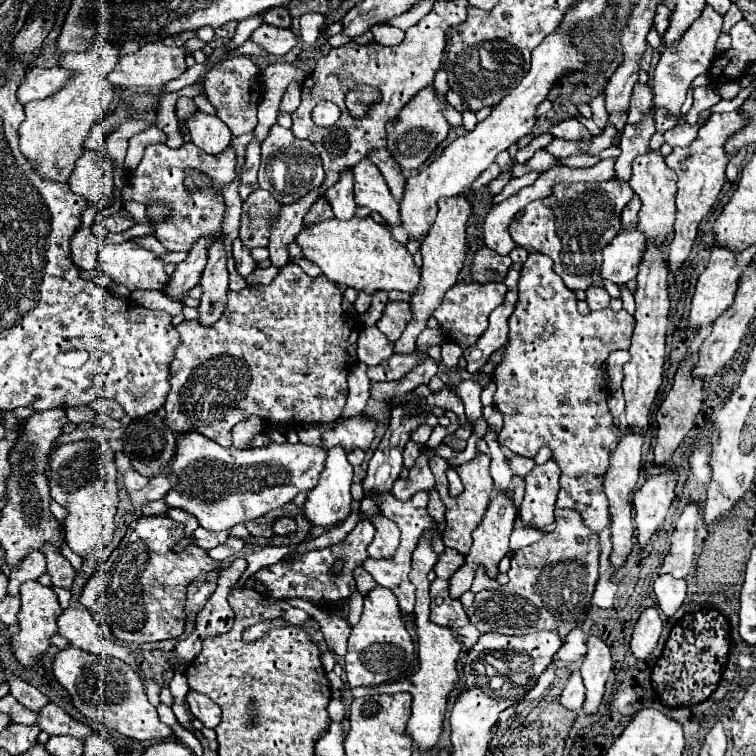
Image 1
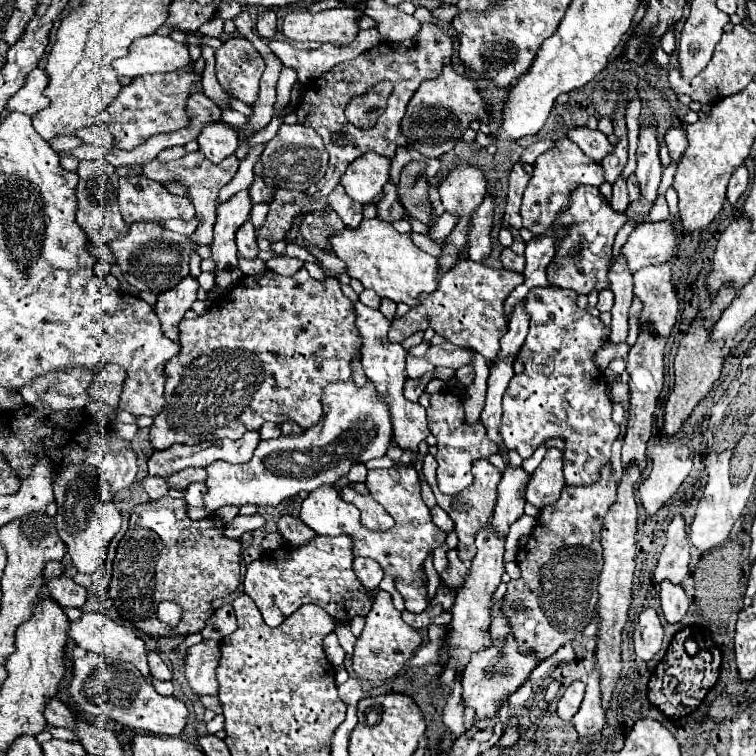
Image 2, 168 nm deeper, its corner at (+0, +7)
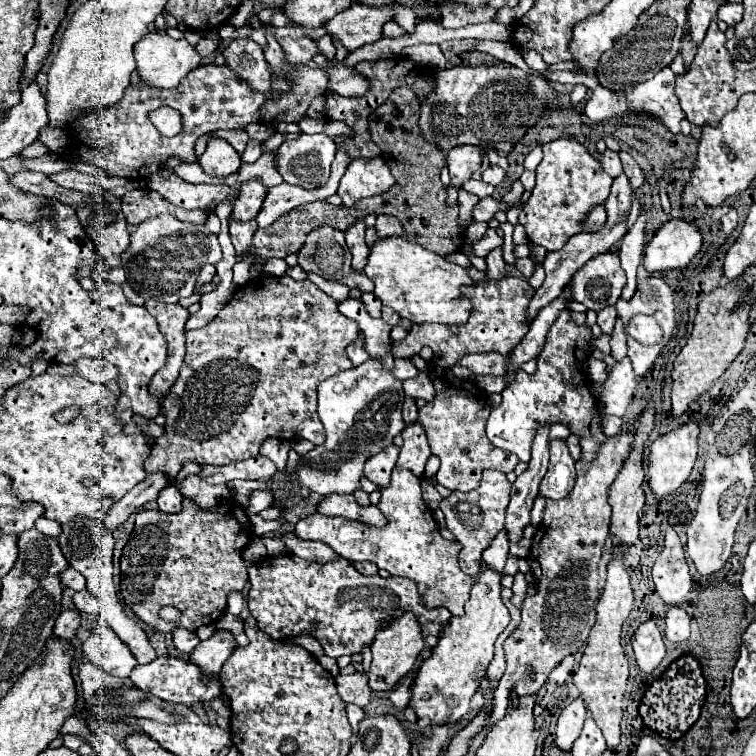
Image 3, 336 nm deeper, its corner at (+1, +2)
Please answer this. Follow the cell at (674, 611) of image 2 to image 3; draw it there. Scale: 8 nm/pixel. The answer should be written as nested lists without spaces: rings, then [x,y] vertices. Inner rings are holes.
[[[671,607],[665,617],[665,637],[671,643],[681,643],[689,639],[689,615],[681,607]]]

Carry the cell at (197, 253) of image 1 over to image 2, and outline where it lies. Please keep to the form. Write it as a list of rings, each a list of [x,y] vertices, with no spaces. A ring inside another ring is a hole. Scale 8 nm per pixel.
[[[188,274],[186,278],[182,278],[182,282],[178,282],[178,286],[174,286],[174,290],[166,290],[166,294],[158,294],[158,302],[154,310],[168,338],[178,342],[178,322],[184,318],[184,312],[196,300],[196,292],[198,292],[198,280]]]

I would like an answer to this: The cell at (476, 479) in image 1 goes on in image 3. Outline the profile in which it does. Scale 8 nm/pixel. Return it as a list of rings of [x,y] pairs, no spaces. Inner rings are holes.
[[[485,471],[481,485],[469,493],[451,493],[447,499],[441,501],[441,511],[445,513],[447,529],[455,535],[455,539],[463,545],[459,553],[459,565],[465,575],[475,577],[481,569],[481,553],[489,547],[495,535],[505,525],[505,509],[509,505],[509,491],[511,483],[507,481],[505,473],[499,471]]]

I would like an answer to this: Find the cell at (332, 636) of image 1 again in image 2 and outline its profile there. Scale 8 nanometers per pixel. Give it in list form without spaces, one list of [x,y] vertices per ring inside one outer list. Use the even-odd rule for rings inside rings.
[[[334,622],[334,632],[336,632],[336,636],[338,636],[338,642],[340,642],[340,646],[346,650],[346,654],[350,656],[352,654],[352,650],[354,650],[354,640],[356,640],[356,636],[352,634],[352,630],[350,630],[350,626],[346,624],[346,626],[338,626],[338,622]]]

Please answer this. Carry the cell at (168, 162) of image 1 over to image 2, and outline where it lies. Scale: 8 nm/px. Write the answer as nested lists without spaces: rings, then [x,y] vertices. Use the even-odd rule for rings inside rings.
[[[196,150],[196,152],[186,152],[182,158],[172,160],[172,162],[162,162],[158,158],[152,158],[142,166],[142,174],[150,180],[160,182],[160,184],[178,182],[186,188],[188,200],[196,208],[196,220],[198,220],[198,228],[188,236],[188,240],[194,242],[194,244],[206,244],[208,246],[212,242],[212,228],[214,228],[214,222],[216,222],[218,192],[220,192],[222,186],[226,186],[234,178],[234,174],[238,170],[238,164],[240,164],[240,160],[234,154],[230,158],[224,158],[220,164],[214,164],[200,150]]]

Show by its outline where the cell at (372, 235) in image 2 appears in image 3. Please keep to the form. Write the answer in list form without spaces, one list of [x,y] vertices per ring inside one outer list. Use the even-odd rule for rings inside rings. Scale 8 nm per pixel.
[[[405,237],[379,239],[371,247],[365,273],[375,281],[373,293],[383,301],[383,305],[395,309],[411,323],[465,325],[471,315],[471,301],[461,293],[463,285],[475,283],[467,271],[455,263],[445,261],[437,253],[427,251],[425,247],[409,243]]]

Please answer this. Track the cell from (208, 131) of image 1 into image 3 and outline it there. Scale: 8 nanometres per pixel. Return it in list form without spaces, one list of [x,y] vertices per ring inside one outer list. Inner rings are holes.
[[[213,137],[205,153],[199,157],[199,165],[207,175],[227,177],[241,167],[241,157],[227,141]]]

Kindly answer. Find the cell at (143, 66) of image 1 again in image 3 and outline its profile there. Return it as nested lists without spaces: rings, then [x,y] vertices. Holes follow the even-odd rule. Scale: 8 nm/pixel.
[[[149,33],[145,39],[139,39],[135,45],[135,61],[141,71],[141,79],[153,87],[177,87],[177,83],[193,69],[201,65],[201,55],[185,39],[171,39],[169,35]]]

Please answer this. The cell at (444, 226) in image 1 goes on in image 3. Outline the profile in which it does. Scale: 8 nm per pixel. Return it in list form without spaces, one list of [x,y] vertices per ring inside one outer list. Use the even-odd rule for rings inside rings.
[[[465,145],[465,147],[453,147],[447,153],[447,169],[451,175],[451,185],[463,185],[465,181],[471,179],[475,171],[479,171],[483,165],[483,155],[481,149],[475,145]]]

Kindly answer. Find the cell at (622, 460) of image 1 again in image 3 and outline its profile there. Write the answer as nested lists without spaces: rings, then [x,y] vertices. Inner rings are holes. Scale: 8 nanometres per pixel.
[[[615,547],[611,553],[611,561],[607,565],[607,585],[595,607],[597,621],[589,633],[587,649],[581,657],[579,669],[573,675],[573,685],[579,689],[579,695],[585,701],[585,707],[591,711],[595,723],[603,731],[609,751],[615,751],[619,745],[619,737],[621,737],[619,723],[623,715],[621,701],[623,701],[623,693],[625,693],[625,685],[629,677],[629,663],[621,647],[621,627],[633,609],[633,591],[631,591],[631,583],[629,583],[629,575],[623,565],[623,559],[625,559],[625,553],[619,547]]]

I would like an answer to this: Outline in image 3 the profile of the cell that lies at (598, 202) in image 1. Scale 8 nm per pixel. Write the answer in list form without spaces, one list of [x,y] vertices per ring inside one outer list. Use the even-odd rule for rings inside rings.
[[[615,251],[597,255],[573,275],[569,287],[573,299],[591,311],[615,305],[625,287],[625,271],[621,271],[619,255]]]

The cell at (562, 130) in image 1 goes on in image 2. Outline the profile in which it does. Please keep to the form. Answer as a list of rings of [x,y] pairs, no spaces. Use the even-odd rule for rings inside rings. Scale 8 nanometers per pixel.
[[[588,126],[570,128],[566,130],[566,136],[574,144],[578,144],[586,152],[586,156],[592,158],[594,162],[600,162],[612,150],[612,144],[608,142],[608,138],[600,130],[592,130]]]

